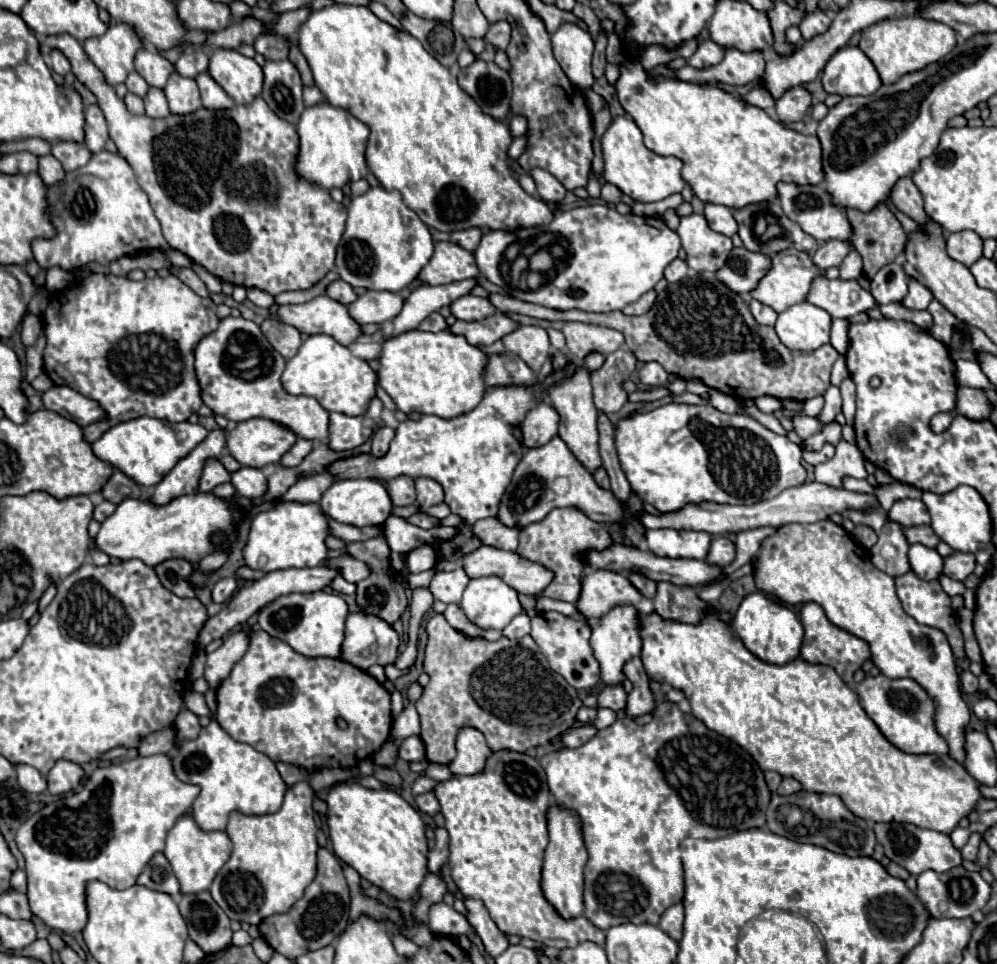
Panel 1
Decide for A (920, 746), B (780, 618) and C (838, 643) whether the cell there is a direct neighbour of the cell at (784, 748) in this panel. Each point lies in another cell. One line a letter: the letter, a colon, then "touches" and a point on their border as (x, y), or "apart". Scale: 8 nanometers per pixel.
A: touches (884, 735)
B: touches (754, 653)
C: touches (828, 665)

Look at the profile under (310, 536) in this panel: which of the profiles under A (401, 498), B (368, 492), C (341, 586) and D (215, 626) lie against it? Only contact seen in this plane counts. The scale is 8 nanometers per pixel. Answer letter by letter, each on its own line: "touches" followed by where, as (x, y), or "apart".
A: apart
B: touches (320, 509)
C: apart
D: touches (295, 567)

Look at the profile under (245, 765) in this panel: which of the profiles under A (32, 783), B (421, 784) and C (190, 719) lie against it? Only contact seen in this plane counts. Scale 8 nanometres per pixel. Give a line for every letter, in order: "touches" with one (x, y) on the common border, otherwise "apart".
A: apart
B: apart
C: touches (190, 739)

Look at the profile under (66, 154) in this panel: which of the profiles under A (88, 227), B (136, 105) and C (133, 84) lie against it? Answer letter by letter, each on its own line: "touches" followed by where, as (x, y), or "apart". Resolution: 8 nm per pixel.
A: touches (81, 165)
B: apart
C: apart

